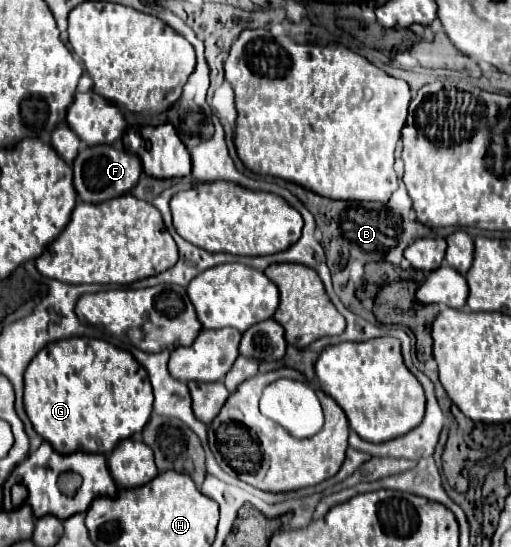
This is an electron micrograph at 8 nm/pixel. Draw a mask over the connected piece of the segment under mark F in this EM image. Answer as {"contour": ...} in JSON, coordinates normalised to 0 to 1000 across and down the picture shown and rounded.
{"contour":[[[221,265],[166,269],[162,276],[155,276],[151,291],[143,294],[143,338],[155,364],[166,371],[198,371],[198,367],[252,353],[268,338],[276,316],[280,316],[280,305],[268,283],[245,272],[233,276]]]}

